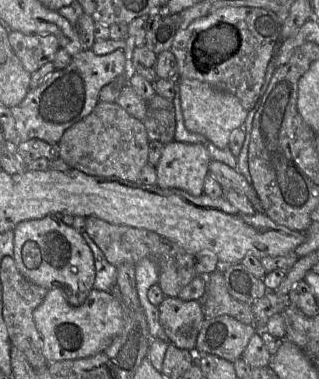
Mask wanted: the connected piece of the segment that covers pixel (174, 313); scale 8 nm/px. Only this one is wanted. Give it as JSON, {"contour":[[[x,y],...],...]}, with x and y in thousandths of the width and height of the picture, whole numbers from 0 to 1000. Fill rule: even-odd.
{"contour":[[[517,784],[495,818],[527,900],[564,921],[611,929],[618,889],[643,844],[630,794]]]}

